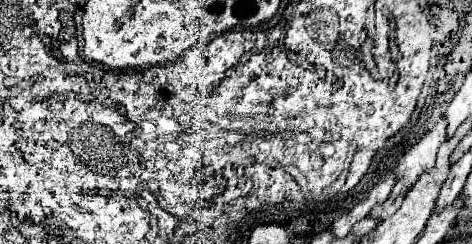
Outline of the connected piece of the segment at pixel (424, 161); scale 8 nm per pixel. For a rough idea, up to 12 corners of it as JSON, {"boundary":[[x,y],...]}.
{"boundary":[[436,129],[420,145],[404,153],[396,167],[390,197],[410,189],[422,173],[432,169],[439,146]]}

